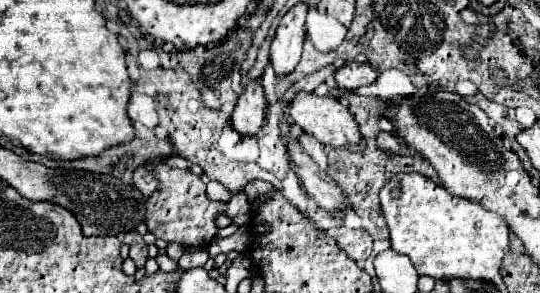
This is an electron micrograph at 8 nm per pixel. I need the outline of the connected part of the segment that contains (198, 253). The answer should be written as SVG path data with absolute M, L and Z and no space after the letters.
M186 249L184 255L180 257L178 265L180 265L180 269L188 269L188 267L204 265L206 261L208 261L208 251L206 249Z

